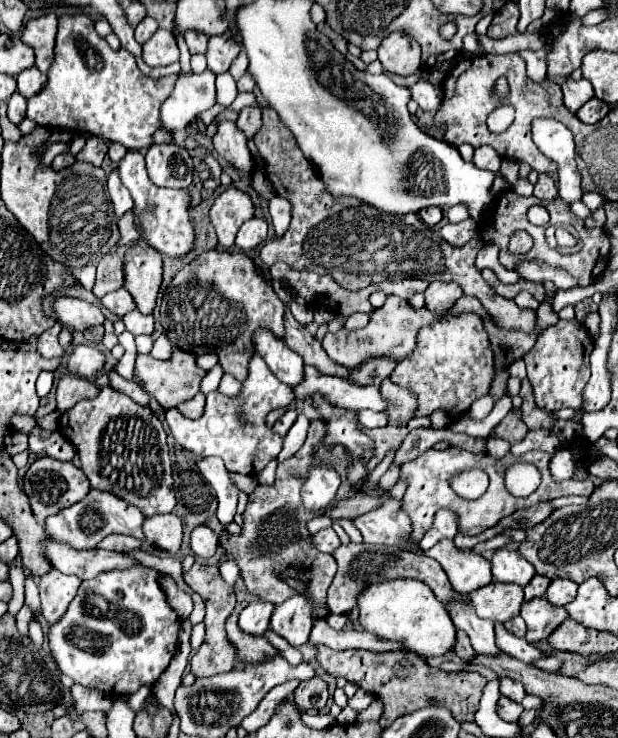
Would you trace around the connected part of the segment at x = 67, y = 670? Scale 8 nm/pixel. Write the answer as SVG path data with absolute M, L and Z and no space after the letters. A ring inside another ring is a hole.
M140 566L134 570L102 572L94 580L84 580L78 588L76 598L70 602L68 612L58 624L48 630L48 640L58 668L76 684L96 688L112 696L116 696L116 692L131 695L142 686L154 686L160 674L168 668L176 652L178 630L180 618L168 604L166 594L156 580L156 572L152 568Z

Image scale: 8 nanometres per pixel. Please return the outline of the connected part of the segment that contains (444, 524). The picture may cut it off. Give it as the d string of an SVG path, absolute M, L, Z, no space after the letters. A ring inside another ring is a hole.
M440 510L434 518L434 526L430 528L430 532L426 532L426 536L420 540L420 548L428 550L432 548L436 542L440 542L442 538L454 538L456 536L456 514L450 510Z

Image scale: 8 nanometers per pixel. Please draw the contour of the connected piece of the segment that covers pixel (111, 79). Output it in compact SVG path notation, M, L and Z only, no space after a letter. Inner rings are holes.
M80 16L80 20L72 20L72 26L58 32L46 88L28 100L26 116L44 128L68 128L118 142L128 150L140 150L152 144L150 138L160 128L158 106L172 94L176 80L178 74L164 78L144 76L134 54L124 48L114 52L96 34L94 22L86 18L84 26Z

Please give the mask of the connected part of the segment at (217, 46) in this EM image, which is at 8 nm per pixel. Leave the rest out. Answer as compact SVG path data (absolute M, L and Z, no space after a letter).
M224 32L220 36L212 36L210 42L208 42L208 52L206 52L208 68L214 74L228 72L232 60L238 56L238 52L240 52L240 44L232 36L232 32Z

